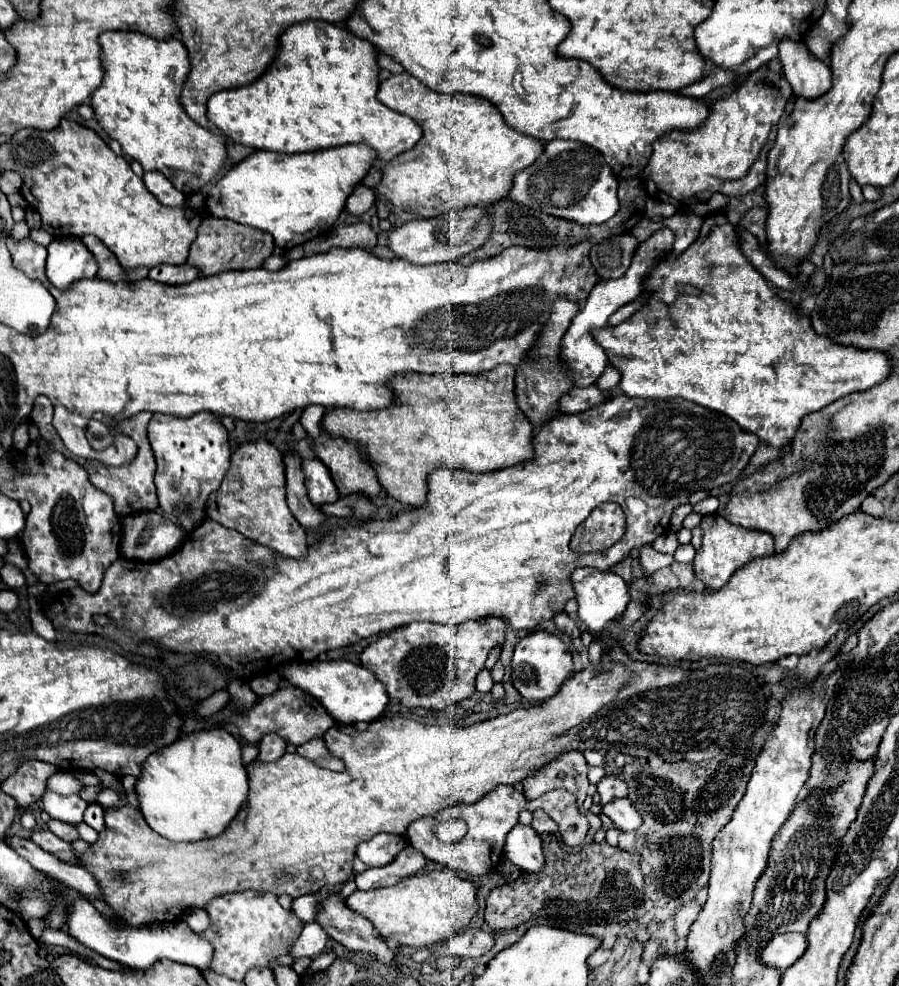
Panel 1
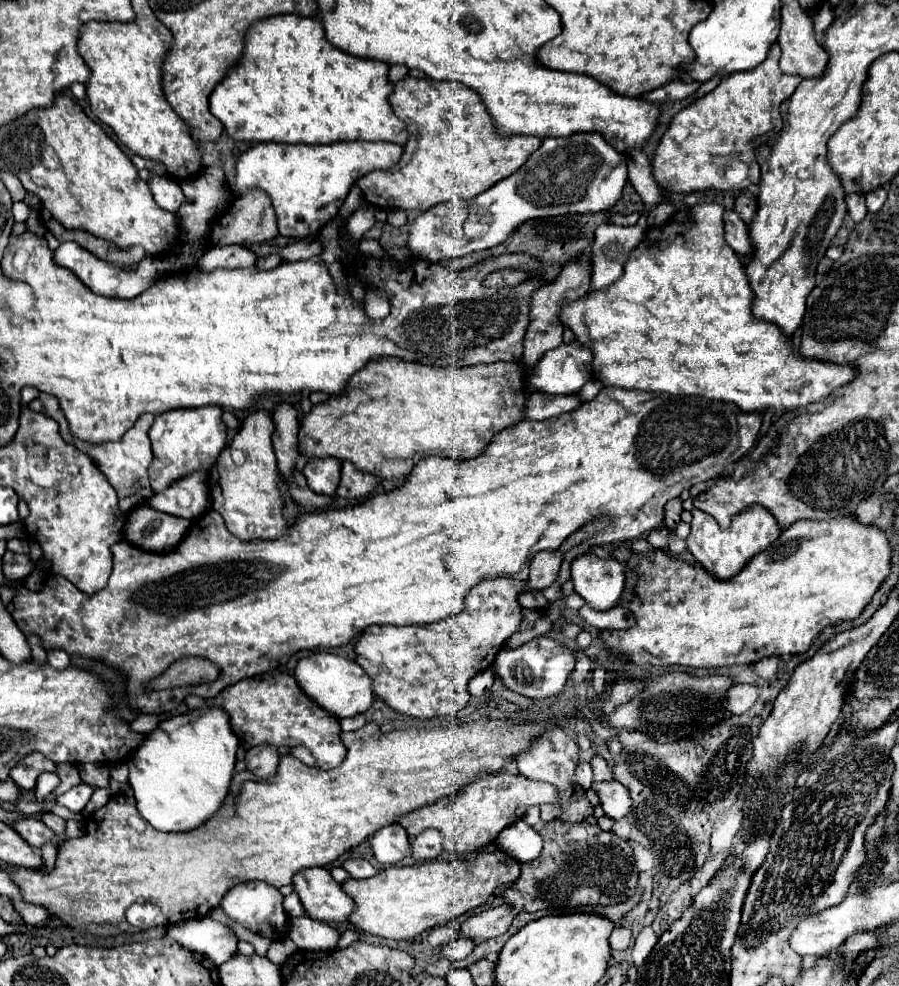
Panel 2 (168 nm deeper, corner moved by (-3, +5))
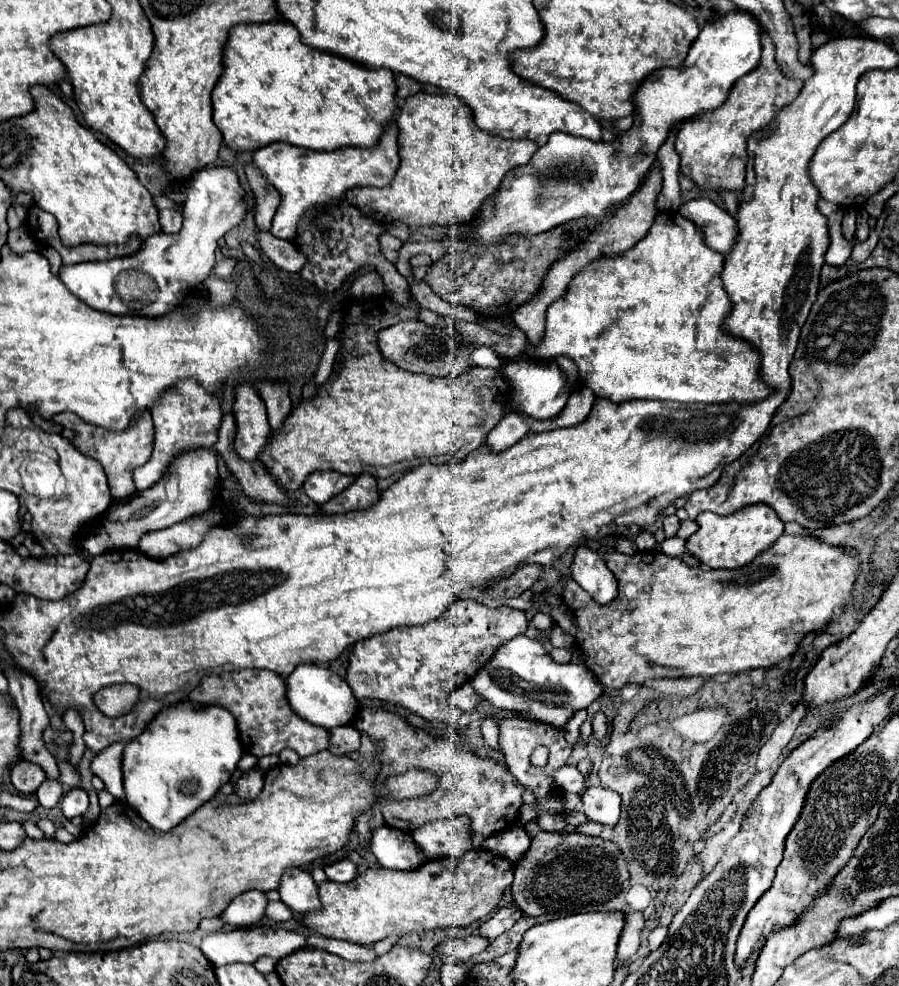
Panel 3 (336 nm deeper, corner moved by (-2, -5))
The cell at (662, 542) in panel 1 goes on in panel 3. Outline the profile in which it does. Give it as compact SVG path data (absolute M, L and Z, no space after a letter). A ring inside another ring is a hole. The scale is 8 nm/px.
M647 530L639 532L635 544L637 544L637 548L639 548L641 552L651 552L651 550L657 548L657 540L655 540L655 536L653 536L651 532L647 532Z

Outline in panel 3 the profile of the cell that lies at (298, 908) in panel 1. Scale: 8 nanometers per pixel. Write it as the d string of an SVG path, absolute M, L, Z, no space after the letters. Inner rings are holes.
M269 902L267 908L267 916L275 922L287 922L293 918L293 912L283 904L283 902Z

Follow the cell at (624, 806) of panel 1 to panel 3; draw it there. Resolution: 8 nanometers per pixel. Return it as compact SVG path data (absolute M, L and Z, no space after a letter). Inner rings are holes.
M587 788L583 792L583 812L591 822L615 826L619 820L621 796L607 788Z

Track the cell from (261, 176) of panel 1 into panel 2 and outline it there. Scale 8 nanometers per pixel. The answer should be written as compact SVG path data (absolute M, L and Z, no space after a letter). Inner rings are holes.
M260 142L254 144L250 150L246 150L238 164L236 164L236 186L238 192L244 194L248 188L262 188L270 194L276 216L278 216L278 232L282 236L294 236L294 238L306 238L320 232L322 226L326 226L342 206L348 190L354 186L354 182L362 176L366 176L372 170L388 170L398 164L402 156L400 144L386 144L386 142L334 142L334 144L282 144L282 142Z

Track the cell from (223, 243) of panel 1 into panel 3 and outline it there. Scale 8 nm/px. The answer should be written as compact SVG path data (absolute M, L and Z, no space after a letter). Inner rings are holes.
M253 164L247 166L247 182L255 196L255 228L261 232L267 232L271 228L271 220L275 216L275 210L279 206L279 194L277 190L253 168Z

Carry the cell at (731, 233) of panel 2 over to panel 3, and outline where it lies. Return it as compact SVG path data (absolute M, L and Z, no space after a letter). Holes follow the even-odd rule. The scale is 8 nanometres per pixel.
M697 198L687 204L681 204L679 214L687 220L693 220L705 232L705 242L721 254L729 254L737 242L737 220L709 198Z

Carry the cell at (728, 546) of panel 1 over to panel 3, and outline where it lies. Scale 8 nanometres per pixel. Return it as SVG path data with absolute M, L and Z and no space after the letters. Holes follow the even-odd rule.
M767 504L747 506L731 516L719 516L713 512L705 512L697 516L695 522L699 524L699 530L687 538L685 546L689 554L693 554L701 564L713 570L715 568L733 570L733 568L741 568L753 562L757 554L767 550L769 544L773 544L783 534L783 522L779 520L777 512L773 512L773 508L769 508Z

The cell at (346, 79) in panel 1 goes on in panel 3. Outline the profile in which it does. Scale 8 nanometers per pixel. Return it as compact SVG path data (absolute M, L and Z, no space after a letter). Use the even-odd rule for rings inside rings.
M279 20L279 22L269 22L269 24L241 24L237 28L233 28L233 32L229 32L229 44L225 46L225 56L223 56L223 74L213 90L213 122L215 126L221 130L223 140L229 148L233 150L259 150L271 142L287 142L299 148L309 148L309 150L319 150L319 152L329 152L329 150L337 150L337 148L349 148L349 146L357 146L357 148L373 148L385 128L397 118L397 84L393 78L393 72L389 70L367 70L359 64L351 64L345 58L327 54L327 52L319 52L307 44L301 42L297 28L291 22Z

